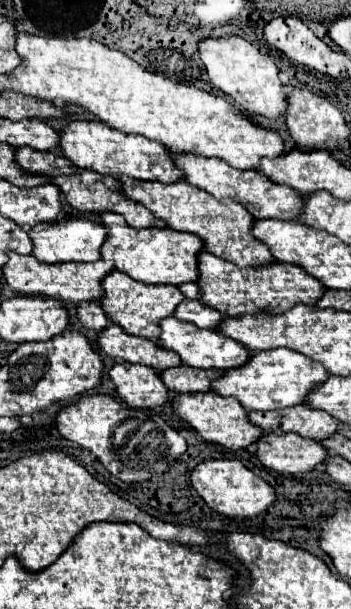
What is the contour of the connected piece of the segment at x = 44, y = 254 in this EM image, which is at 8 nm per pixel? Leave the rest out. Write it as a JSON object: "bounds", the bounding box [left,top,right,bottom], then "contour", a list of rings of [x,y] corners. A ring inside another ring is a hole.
{"bounds":[29,219,107,263],"contour":[[[73,219],[73,221],[57,221],[57,223],[39,223],[29,231],[33,241],[31,255],[41,263],[65,263],[65,261],[97,261],[99,249],[107,237],[103,225],[87,221],[87,219]]]}

